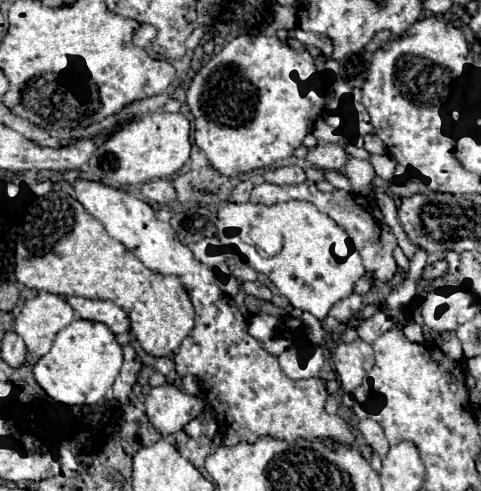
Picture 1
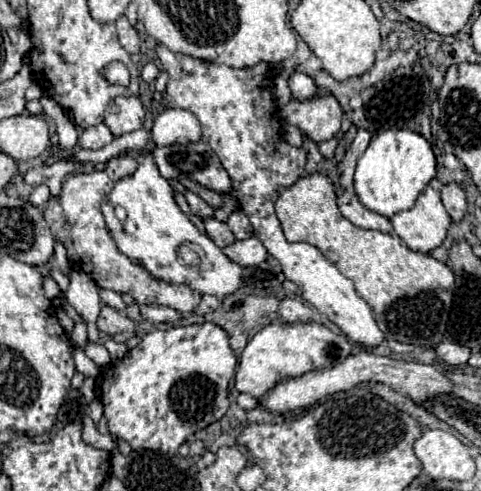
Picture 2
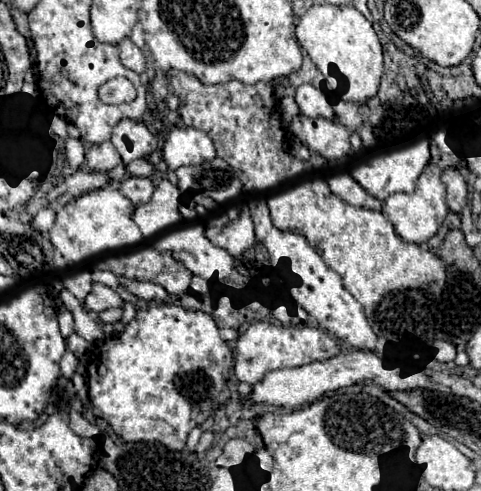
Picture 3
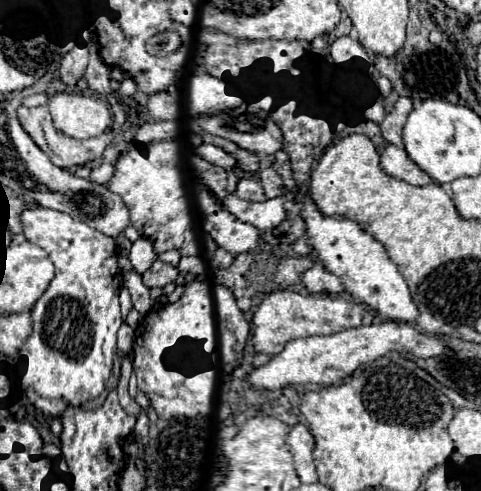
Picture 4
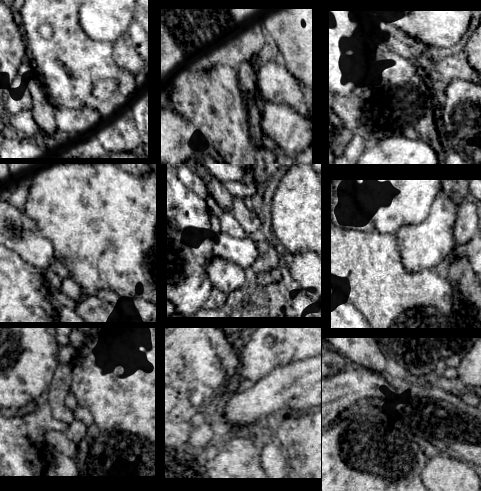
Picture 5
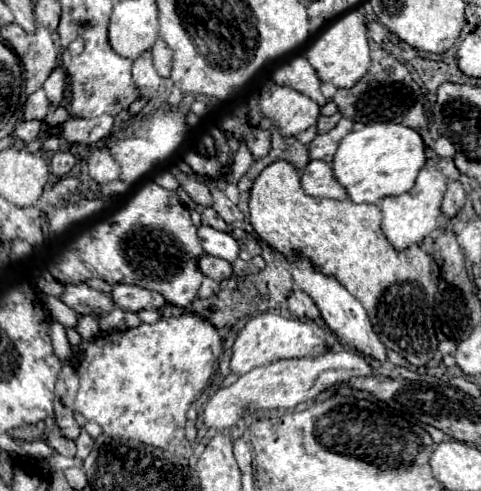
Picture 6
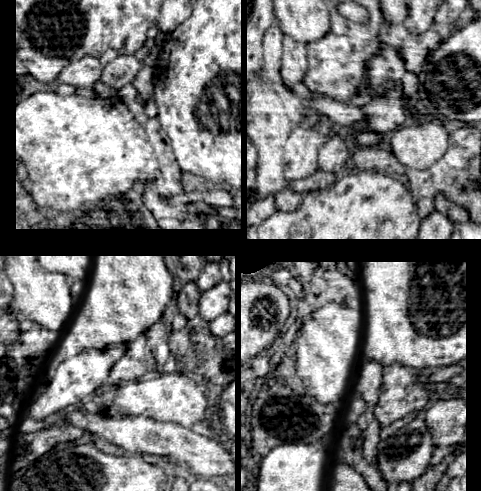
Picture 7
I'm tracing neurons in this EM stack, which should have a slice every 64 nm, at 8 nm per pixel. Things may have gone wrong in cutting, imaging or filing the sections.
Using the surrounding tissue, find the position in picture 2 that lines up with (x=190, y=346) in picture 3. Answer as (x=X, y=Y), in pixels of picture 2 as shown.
(x=194, y=360)

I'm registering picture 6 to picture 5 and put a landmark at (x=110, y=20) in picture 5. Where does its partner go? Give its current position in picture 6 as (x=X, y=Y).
(x=134, y=35)

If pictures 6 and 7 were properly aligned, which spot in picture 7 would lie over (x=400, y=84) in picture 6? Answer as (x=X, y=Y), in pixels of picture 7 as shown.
(x=271, y=398)

